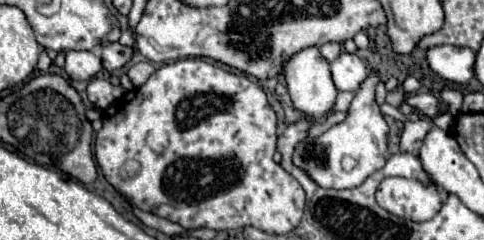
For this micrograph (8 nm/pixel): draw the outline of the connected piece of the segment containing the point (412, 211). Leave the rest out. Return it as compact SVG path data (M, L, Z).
M385 178L375 198L389 214L413 222L431 220L443 206L443 194L435 184L407 178Z

